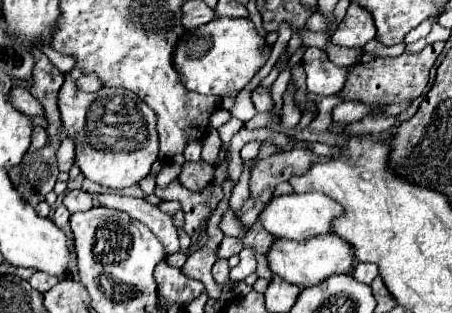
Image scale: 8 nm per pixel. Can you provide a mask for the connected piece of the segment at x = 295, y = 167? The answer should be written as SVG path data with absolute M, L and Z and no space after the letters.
M268 142L261 143L258 164L254 166L252 178L250 178L250 200L242 206L242 210L236 216L250 228L258 220L258 214L266 208L266 202L270 202L270 198L274 198L274 188L280 182L290 180L292 174L304 174L306 170L310 170L310 166L314 166L318 162L326 162L326 158L320 158L308 150L290 150L284 154L276 154L276 146L272 146Z

